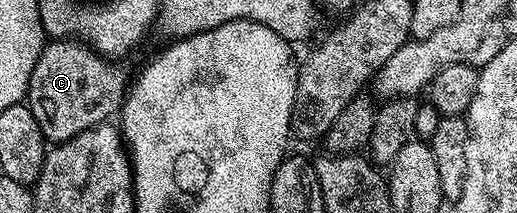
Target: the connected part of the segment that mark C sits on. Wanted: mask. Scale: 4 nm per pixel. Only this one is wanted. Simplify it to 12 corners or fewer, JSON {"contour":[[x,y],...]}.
{"contour":[[50,39],[27,103],[50,145],[106,123],[127,95],[112,59]]}

